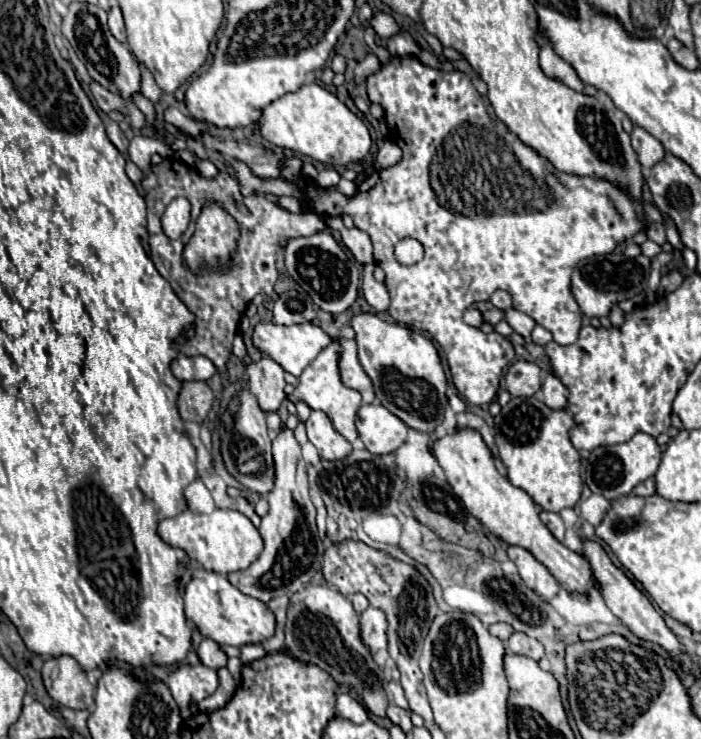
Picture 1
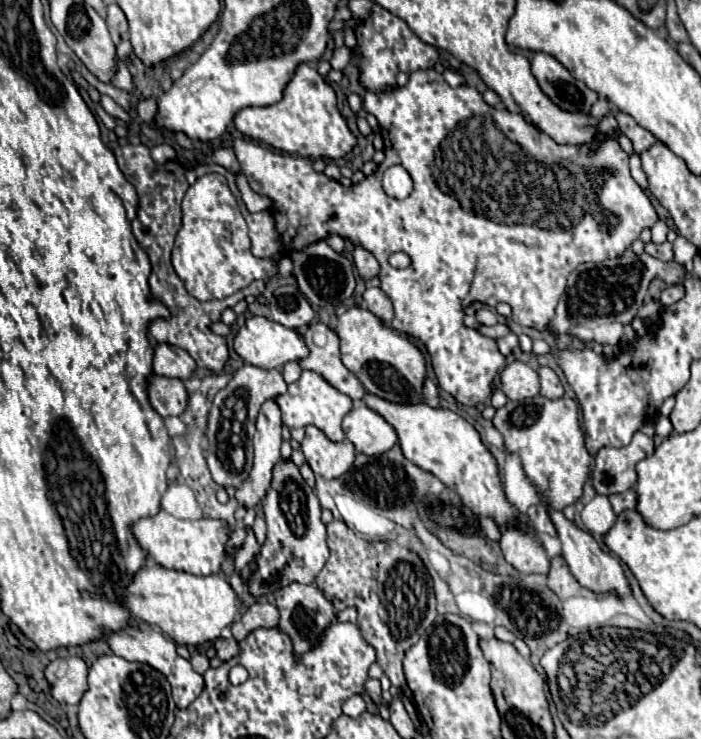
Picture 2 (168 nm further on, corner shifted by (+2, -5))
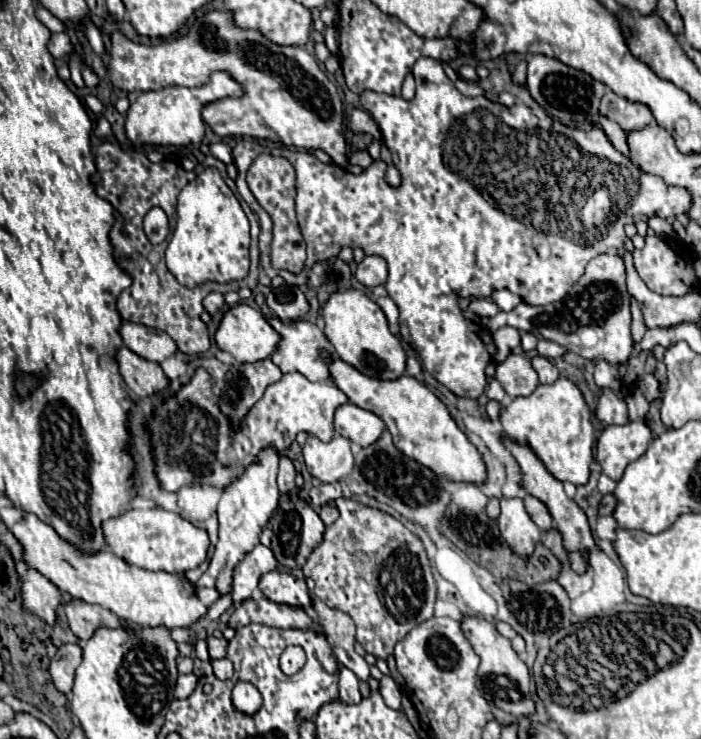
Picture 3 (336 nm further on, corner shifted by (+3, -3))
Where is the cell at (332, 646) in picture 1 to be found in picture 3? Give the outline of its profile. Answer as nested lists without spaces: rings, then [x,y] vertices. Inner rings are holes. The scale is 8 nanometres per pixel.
[[[270,571],[260,579],[260,591],[274,603],[290,607],[312,607],[312,597],[304,579],[286,575],[284,571]]]

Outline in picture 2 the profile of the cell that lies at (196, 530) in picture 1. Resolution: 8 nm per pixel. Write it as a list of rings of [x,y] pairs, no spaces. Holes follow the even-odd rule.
[[[159,511],[155,517],[139,519],[135,525],[131,525],[131,531],[135,533],[135,541],[139,541],[139,547],[147,553],[149,559],[163,565],[165,569],[193,575],[219,573],[219,565],[225,559],[225,543],[229,539],[229,529],[217,519],[183,521],[165,511]]]

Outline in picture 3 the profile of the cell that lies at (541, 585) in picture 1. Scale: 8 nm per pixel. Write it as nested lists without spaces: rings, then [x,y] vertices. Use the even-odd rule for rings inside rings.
[[[502,497],[500,507],[502,507],[502,513],[498,517],[498,527],[500,527],[502,539],[520,559],[530,557],[542,539],[540,529],[526,513],[522,499]]]

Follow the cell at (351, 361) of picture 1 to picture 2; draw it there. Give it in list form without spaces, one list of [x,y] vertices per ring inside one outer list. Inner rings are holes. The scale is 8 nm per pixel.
[[[311,323],[303,335],[303,341],[309,349],[309,355],[303,361],[297,361],[301,369],[319,373],[327,383],[337,391],[349,395],[353,401],[363,399],[363,385],[359,379],[341,363],[339,337],[323,323]]]

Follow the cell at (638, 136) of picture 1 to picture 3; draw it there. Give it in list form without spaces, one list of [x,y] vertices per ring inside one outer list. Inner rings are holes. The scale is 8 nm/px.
[[[606,91],[606,95],[602,97],[600,113],[608,119],[614,119],[628,133],[640,131],[640,129],[648,127],[650,123],[654,123],[654,117],[646,105],[630,103],[626,99],[614,95],[612,91]]]

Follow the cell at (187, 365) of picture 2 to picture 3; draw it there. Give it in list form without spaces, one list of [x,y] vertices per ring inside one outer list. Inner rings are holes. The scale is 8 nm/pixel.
[[[124,321],[120,333],[130,351],[154,363],[162,363],[168,357],[174,357],[178,351],[176,343],[164,331],[154,331],[150,327]]]

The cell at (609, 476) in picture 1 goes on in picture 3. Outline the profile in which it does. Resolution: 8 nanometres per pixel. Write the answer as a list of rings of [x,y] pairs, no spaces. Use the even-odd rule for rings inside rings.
[[[646,423],[606,427],[596,443],[596,461],[600,463],[602,473],[620,481],[624,469],[648,449],[650,441],[652,433]]]

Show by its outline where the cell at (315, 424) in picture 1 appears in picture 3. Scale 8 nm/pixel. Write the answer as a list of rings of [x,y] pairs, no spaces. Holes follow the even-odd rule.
[[[308,435],[302,447],[302,457],[310,475],[318,477],[322,483],[344,479],[354,469],[350,441],[340,435],[328,443],[322,443],[316,435]]]

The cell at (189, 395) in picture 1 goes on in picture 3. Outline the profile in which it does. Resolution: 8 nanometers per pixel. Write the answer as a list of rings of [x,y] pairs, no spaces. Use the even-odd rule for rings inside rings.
[[[122,347],[118,351],[116,359],[120,363],[120,375],[130,391],[130,395],[144,399],[144,397],[152,397],[152,395],[168,389],[170,381],[158,363],[150,363],[150,361],[134,355],[126,347]]]

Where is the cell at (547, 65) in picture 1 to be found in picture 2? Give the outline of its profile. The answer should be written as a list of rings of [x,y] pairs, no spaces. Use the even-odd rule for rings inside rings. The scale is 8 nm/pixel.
[[[535,53],[531,61],[531,73],[535,75],[541,91],[563,111],[589,113],[599,95],[585,83],[575,79],[555,57],[547,53]]]

